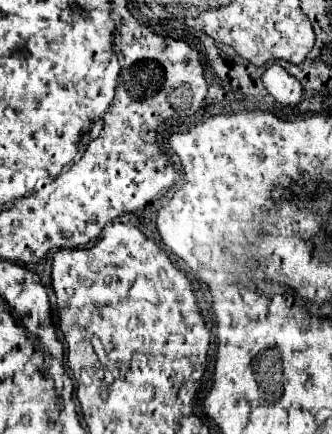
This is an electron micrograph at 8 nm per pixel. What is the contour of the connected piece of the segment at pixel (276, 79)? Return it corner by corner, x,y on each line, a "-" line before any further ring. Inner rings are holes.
276,64
270,66
262,74
262,82
264,82
268,94
272,94
278,104
282,104
282,106
296,106
300,102
302,86
282,66
276,66

